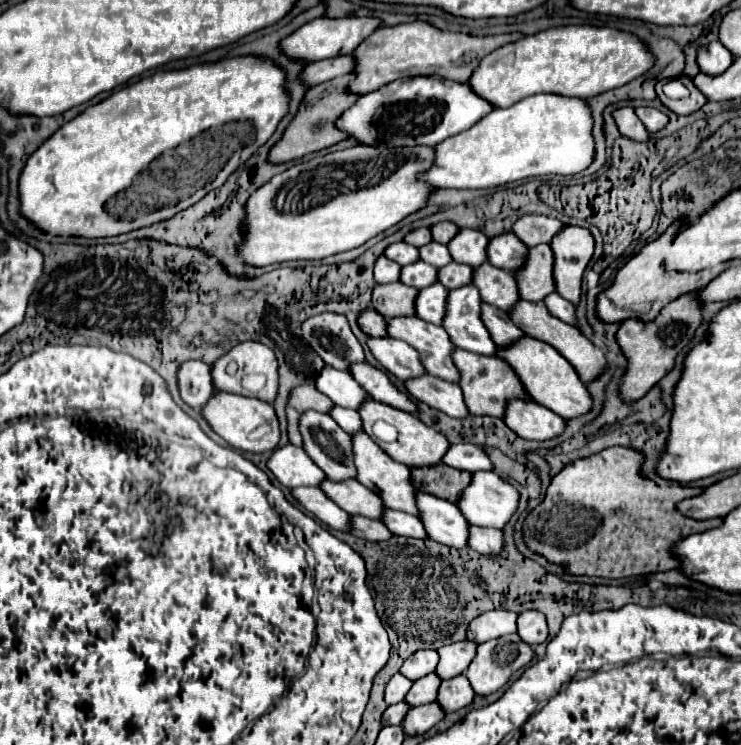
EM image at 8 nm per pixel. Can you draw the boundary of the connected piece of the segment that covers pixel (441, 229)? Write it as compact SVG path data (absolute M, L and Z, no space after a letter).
M439 222L439 224L431 226L431 232L433 232L435 242L449 244L455 238L455 234L459 232L459 228L455 224L451 224L451 222Z

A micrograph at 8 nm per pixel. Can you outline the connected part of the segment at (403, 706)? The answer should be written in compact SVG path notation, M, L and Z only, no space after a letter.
M399 702L399 704L393 704L393 706L389 706L387 710L385 710L385 714L383 714L383 724L387 726L387 724L401 724L403 722L403 718L405 718L405 714L409 712L409 704L407 702Z

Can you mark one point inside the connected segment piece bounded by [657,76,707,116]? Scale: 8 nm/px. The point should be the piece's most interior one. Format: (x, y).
(689, 105)

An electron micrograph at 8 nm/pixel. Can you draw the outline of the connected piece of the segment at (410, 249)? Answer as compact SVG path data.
M397 242L397 244L391 244L387 250L385 250L385 256L393 262L397 262L399 266L407 266L407 264L413 264L419 258L419 250L407 242Z

